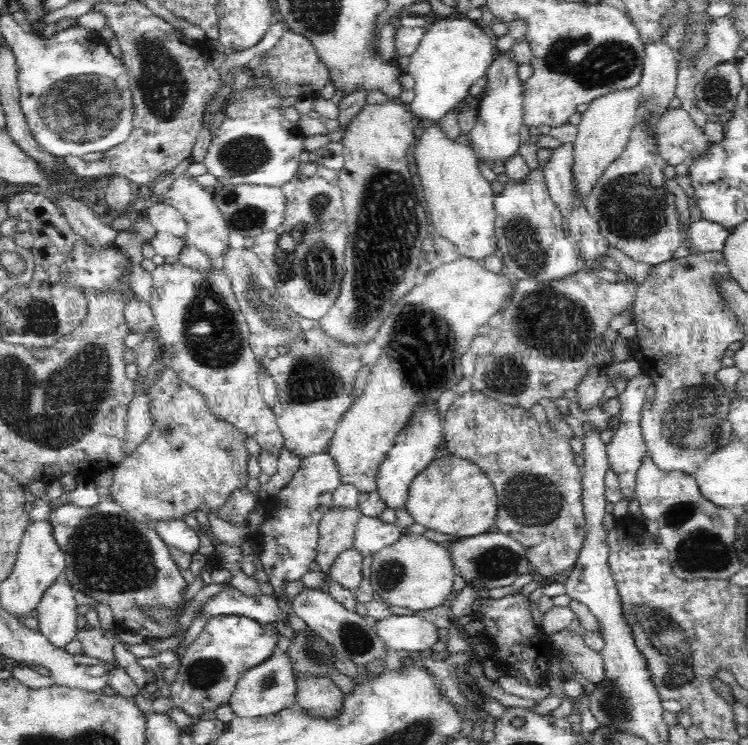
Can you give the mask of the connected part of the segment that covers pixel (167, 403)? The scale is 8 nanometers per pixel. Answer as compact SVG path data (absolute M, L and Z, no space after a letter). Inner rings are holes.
M132 299L126 304L123 317L130 333L152 334L159 350L151 365L152 375L143 386L144 398L148 401L149 430L136 451L113 468L114 483L109 489L112 501L122 506L129 517L155 529L160 525L167 525L168 522L184 522L184 518L195 516L195 512L214 514L218 519L227 521L228 503L236 493L246 488L249 480L250 454L246 449L246 442L251 435L235 423L220 418L208 401L207 395L199 387L192 386L191 382L180 378L172 360L172 353L167 350L166 342L163 342L159 335L159 326L149 303Z

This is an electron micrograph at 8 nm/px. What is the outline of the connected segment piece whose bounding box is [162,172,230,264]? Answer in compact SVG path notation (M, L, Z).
M184 172L172 180L172 184L164 194L162 202L178 209L178 212L187 222L185 239L194 245L197 250L212 257L216 264L219 264L222 254L226 251L226 246L229 246L227 237L230 228L217 207L213 195L214 191L212 189L200 186L191 174Z

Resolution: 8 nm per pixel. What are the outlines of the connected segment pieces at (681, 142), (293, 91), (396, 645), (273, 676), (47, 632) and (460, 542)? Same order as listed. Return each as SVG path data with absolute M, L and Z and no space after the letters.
M681 107L670 110L662 118L655 139L664 165L677 165L686 158L702 155L709 144L704 128L696 125L696 120Z
M288 28L274 47L266 50L251 66L257 76L270 78L282 97L314 98L330 79L329 66L322 60L312 41L292 28Z
M390 615L376 622L377 635L394 650L420 652L440 640L436 624L420 615Z
M274 655L256 668L248 670L237 682L236 688L229 698L228 705L234 716L254 718L268 716L280 712L284 708L297 706L296 677L289 656Z
M62 572L44 590L36 608L39 631L54 646L65 646L75 636L78 600L76 590Z
M486 532L474 537L456 538L444 544L446 553L450 553L454 574L458 574L466 583L466 590L484 596L493 588L506 588L516 582L518 576L529 573L524 547L514 538L502 532Z

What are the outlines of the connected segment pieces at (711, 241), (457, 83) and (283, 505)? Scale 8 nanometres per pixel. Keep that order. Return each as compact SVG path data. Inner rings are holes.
M700 219L690 224L691 246L700 251L723 251L730 232L717 222Z
M453 16L432 23L418 50L409 57L408 72L415 82L415 96L408 105L411 115L439 122L450 110L467 102L471 86L487 74L495 59L494 49L490 32L467 18Z
M327 453L304 457L291 482L275 495L276 498L264 504L264 520L251 538L259 551L263 571L277 602L290 603L292 597L286 594L286 584L301 580L310 570L308 566L317 557L320 520L332 509L333 495L340 485L336 466Z

